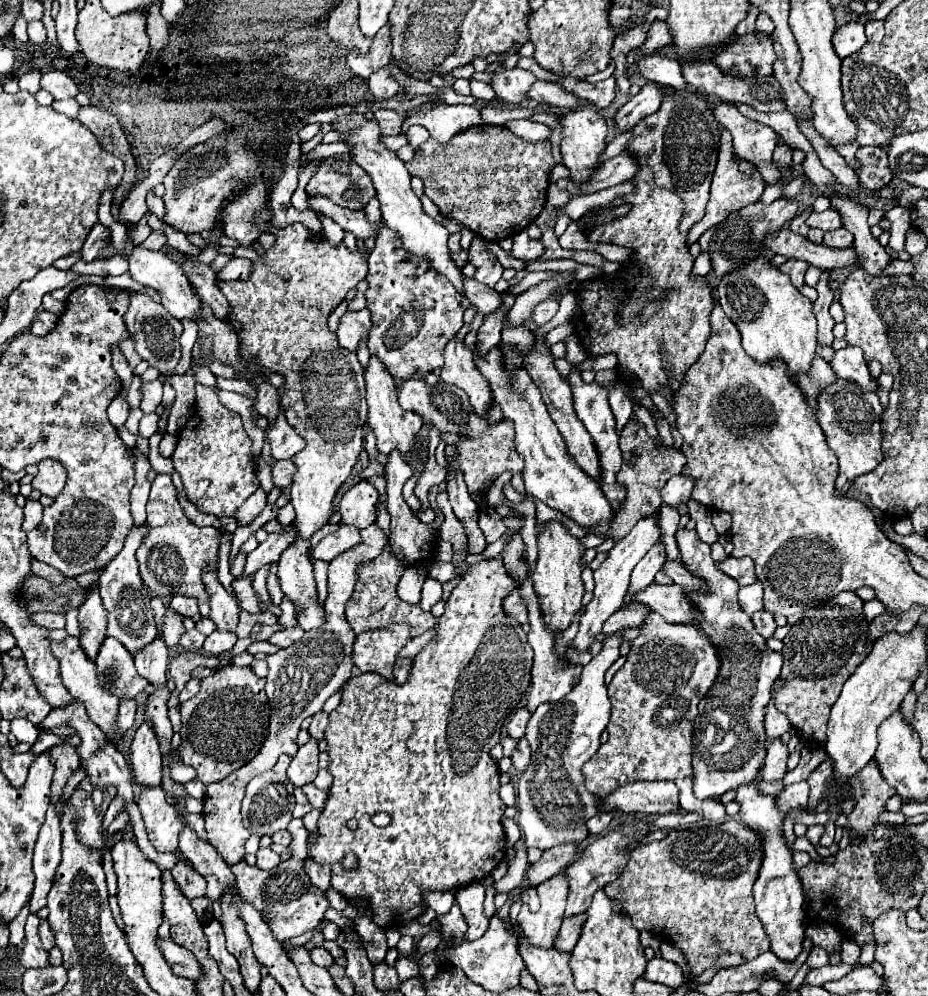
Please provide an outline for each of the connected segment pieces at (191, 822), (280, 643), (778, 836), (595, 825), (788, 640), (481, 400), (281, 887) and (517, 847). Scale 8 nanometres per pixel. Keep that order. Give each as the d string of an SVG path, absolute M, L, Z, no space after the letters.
M183 813L181 821L183 821L183 825L189 825L189 827L191 827L193 831L197 831L199 839L207 841L207 839L205 839L205 823L203 823L203 817L201 817L201 815L191 815L191 813Z
M291 627L291 629L283 629L283 631L275 633L275 635L271 635L267 641L277 645L279 649L285 649L287 645L293 645L295 641L299 641L301 637L303 637L303 629L301 627Z
M755 783L737 787L737 803L741 805L739 817L745 825L755 829L763 839L763 865L759 871L759 879L755 883L755 905L757 905L757 917L763 923L765 933L771 939L771 951L787 963L793 963L797 955L803 951L803 939L805 939L805 897L801 881L793 869L793 853L789 851L785 837L783 837L783 813L775 805L775 797L761 795L755 789Z
M595 815L587 821L587 829L589 829L589 835L601 835L603 831L607 831L609 823L611 823L613 815Z
M845 591L827 601L825 609L807 611L783 639L785 663L781 677L785 679L785 685L777 689L773 703L811 745L825 743L829 711L847 677L867 657L867 627L869 623L863 615L863 601L855 593Z
M453 337L445 347L445 365L439 377L441 381L463 389L469 395L471 407L479 415L483 415L489 409L493 393L471 357L471 349L463 341L457 341L457 337Z
M239 861L231 865L233 875L237 877L237 889L243 899L247 899L251 905L255 905L259 911L265 911L269 915L269 927L279 941L293 939L309 929L315 929L329 907L327 893L323 889L317 889L311 885L303 865L285 865L279 863L271 871L263 871L259 867L249 867L245 861Z
M520 839L514 846L515 857L509 864L507 875L499 881L494 881L495 892L510 892L522 885L524 880L524 872L528 868L527 848L524 841Z

